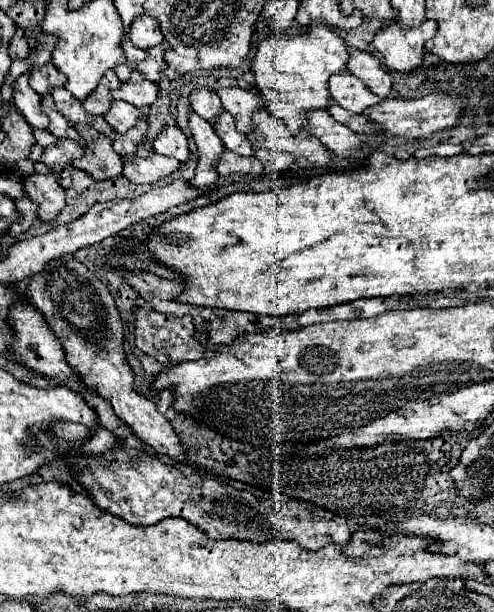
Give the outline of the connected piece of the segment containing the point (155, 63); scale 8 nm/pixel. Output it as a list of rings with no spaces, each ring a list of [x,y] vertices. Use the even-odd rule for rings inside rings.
[[[165,42],[159,44],[159,46],[151,46],[151,50],[147,50],[147,58],[143,62],[139,62],[137,72],[141,72],[151,82],[159,82],[159,78],[163,76],[161,70],[165,66],[165,60],[163,60],[163,50],[165,48],[167,48]]]

